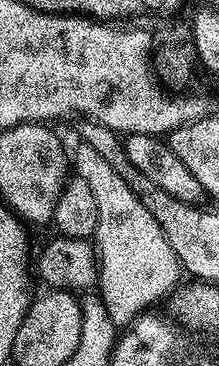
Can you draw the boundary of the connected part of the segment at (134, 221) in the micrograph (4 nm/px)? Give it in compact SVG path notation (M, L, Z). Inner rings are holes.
M84 142L77 144L78 152L72 155L72 171L77 178L88 181L88 186L92 188L92 193L96 197L96 229L94 230L93 244L98 256L98 282L96 284L96 294L102 299L108 315L118 329L129 327L131 321L137 315L143 314L153 305L157 299L162 300L179 284L180 268L176 253L172 253L172 245L168 245L168 237L164 237L164 229L156 225L156 217L140 205L140 197L124 185L120 178L120 173L92 149L92 145Z

